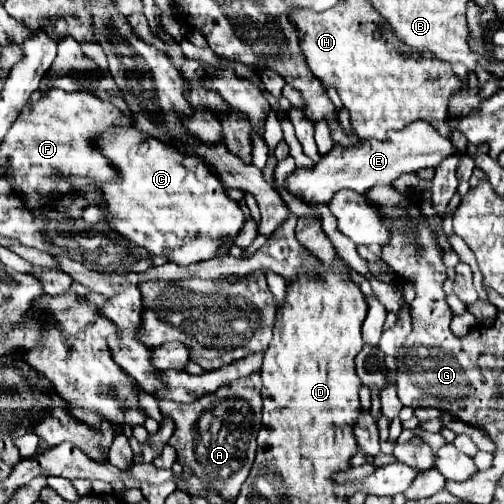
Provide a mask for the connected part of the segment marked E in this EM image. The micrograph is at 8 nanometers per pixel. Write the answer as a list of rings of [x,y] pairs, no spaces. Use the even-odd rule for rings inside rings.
[[[414,121],[400,131],[390,131],[386,141],[364,139],[358,147],[334,145],[334,149],[326,153],[314,169],[296,169],[288,177],[286,187],[292,195],[302,195],[302,199],[308,203],[328,203],[340,189],[368,193],[376,185],[390,185],[402,173],[414,173],[424,167],[438,167],[440,161],[454,153],[456,151],[450,137],[442,137],[426,121]]]

